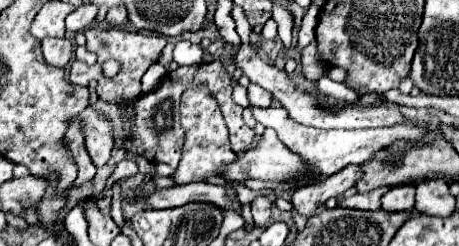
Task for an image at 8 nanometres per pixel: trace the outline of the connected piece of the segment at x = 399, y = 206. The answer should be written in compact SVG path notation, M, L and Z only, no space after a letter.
M395 186L383 196L383 210L403 212L413 210L415 204L415 186Z

